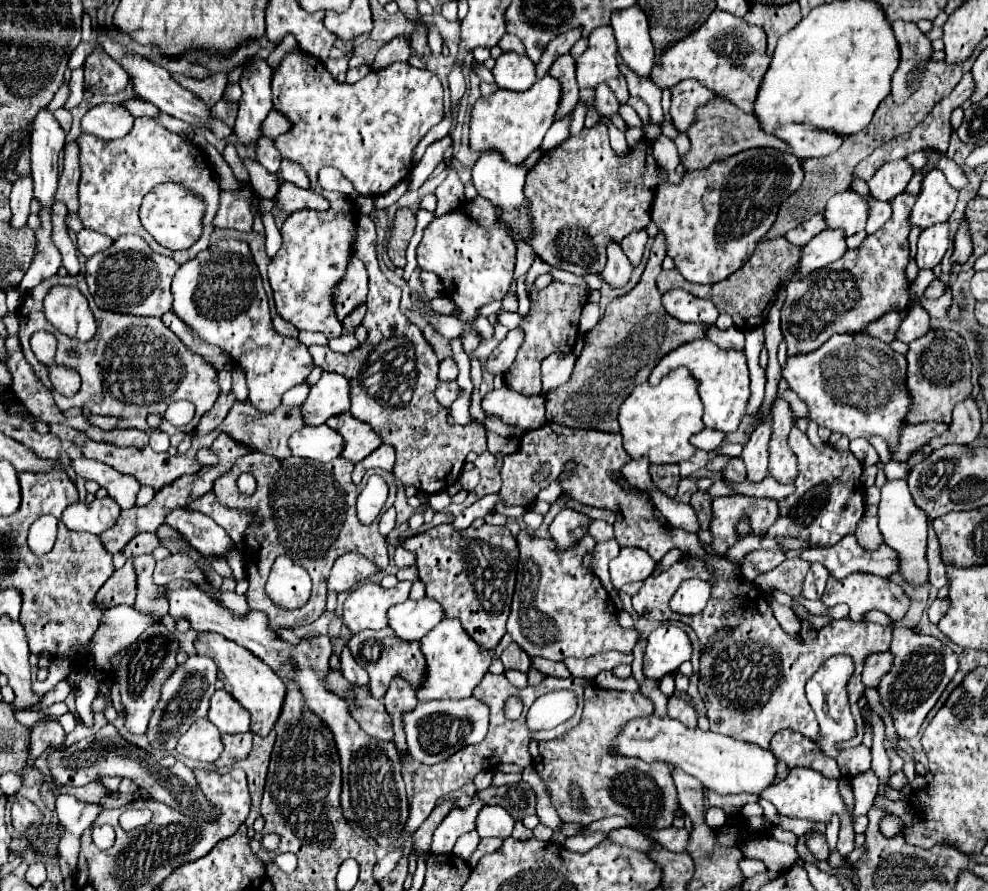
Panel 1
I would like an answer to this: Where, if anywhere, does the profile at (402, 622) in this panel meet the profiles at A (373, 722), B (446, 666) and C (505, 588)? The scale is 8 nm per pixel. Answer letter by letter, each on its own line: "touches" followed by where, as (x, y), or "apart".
A: apart
B: touches (433, 627)
C: touches (438, 602)

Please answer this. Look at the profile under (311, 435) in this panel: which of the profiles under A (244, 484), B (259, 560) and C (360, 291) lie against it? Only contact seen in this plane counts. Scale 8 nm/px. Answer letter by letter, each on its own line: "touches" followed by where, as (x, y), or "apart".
A: apart
B: touches (314, 459)
C: apart

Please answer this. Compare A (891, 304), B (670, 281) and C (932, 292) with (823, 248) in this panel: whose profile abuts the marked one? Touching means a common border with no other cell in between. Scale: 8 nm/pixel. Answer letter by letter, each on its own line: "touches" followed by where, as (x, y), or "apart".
A: touches (824, 266)
B: touches (800, 259)
C: apart

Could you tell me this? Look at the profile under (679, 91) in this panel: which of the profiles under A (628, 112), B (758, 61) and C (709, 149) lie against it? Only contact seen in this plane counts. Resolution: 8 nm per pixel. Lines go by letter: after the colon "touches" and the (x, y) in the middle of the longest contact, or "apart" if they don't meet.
A: apart
B: touches (697, 82)
C: touches (696, 112)

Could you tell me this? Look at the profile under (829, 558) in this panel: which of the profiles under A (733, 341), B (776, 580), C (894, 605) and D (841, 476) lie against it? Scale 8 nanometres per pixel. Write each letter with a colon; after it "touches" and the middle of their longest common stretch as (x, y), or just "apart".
A: apart
B: touches (804, 559)
C: touches (858, 571)
D: touches (832, 545)

